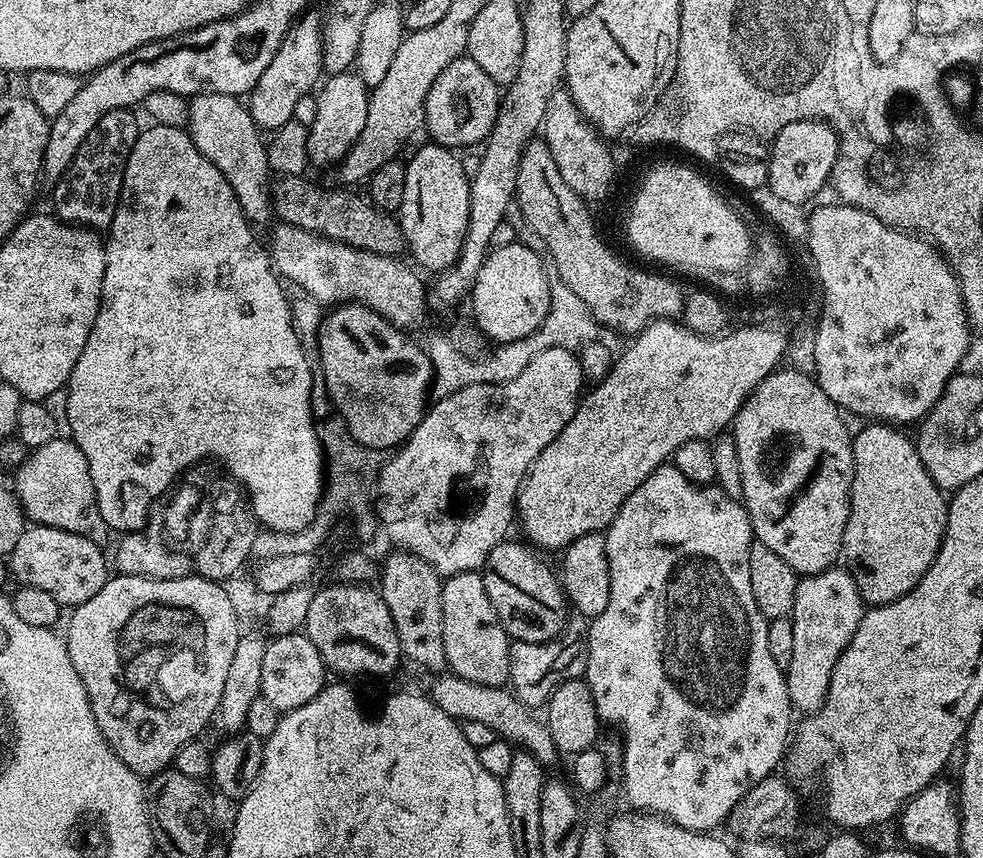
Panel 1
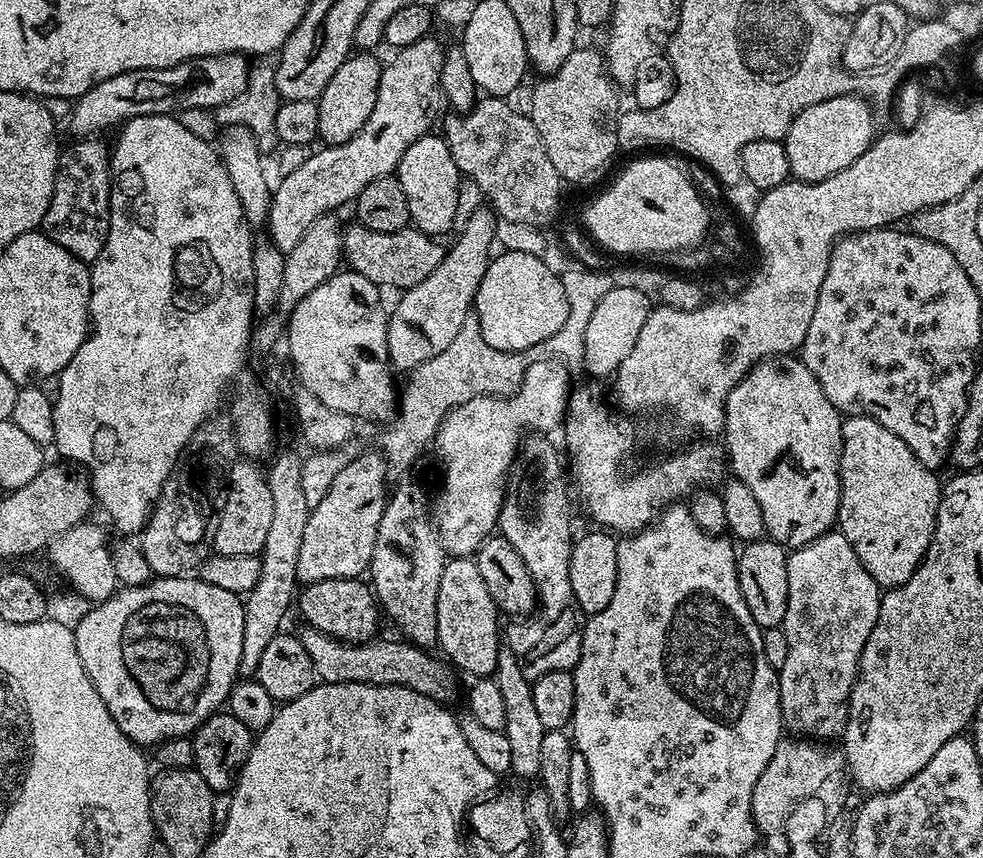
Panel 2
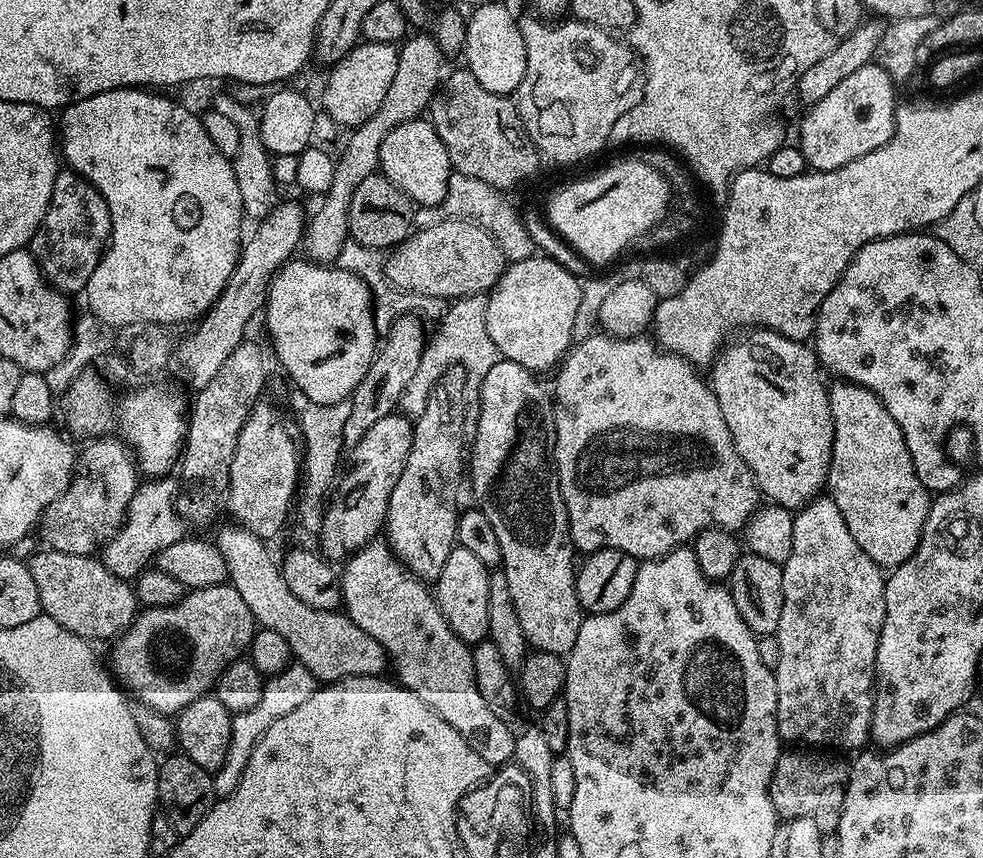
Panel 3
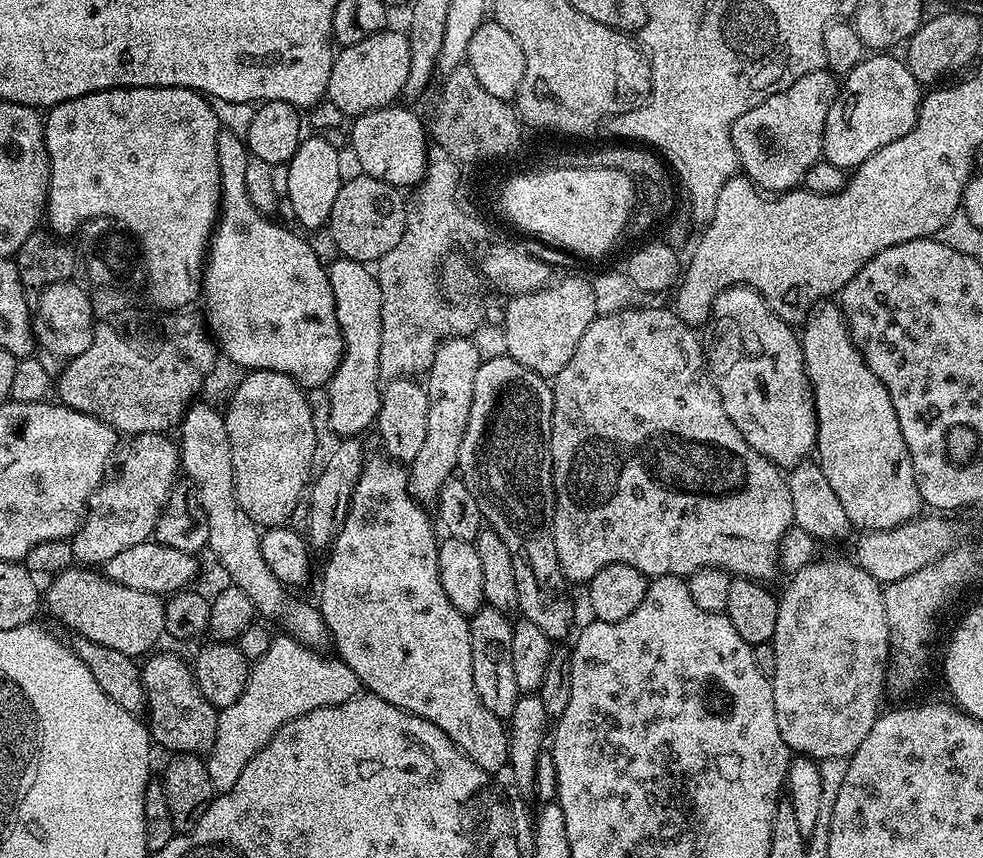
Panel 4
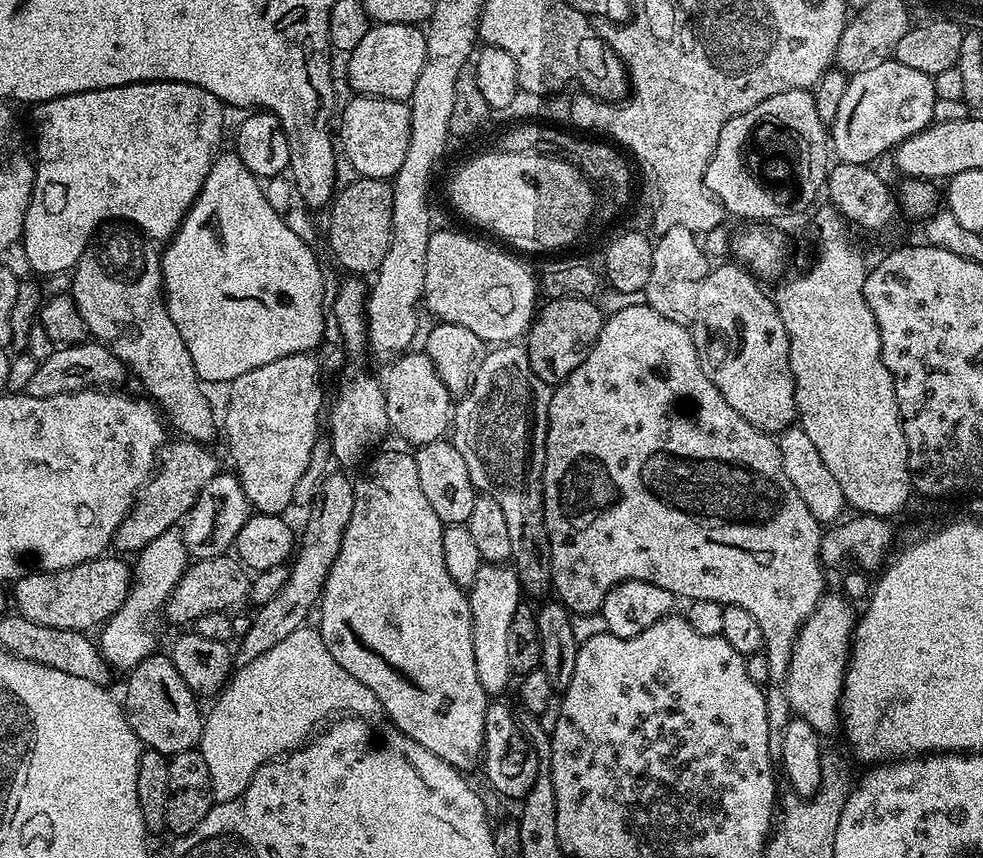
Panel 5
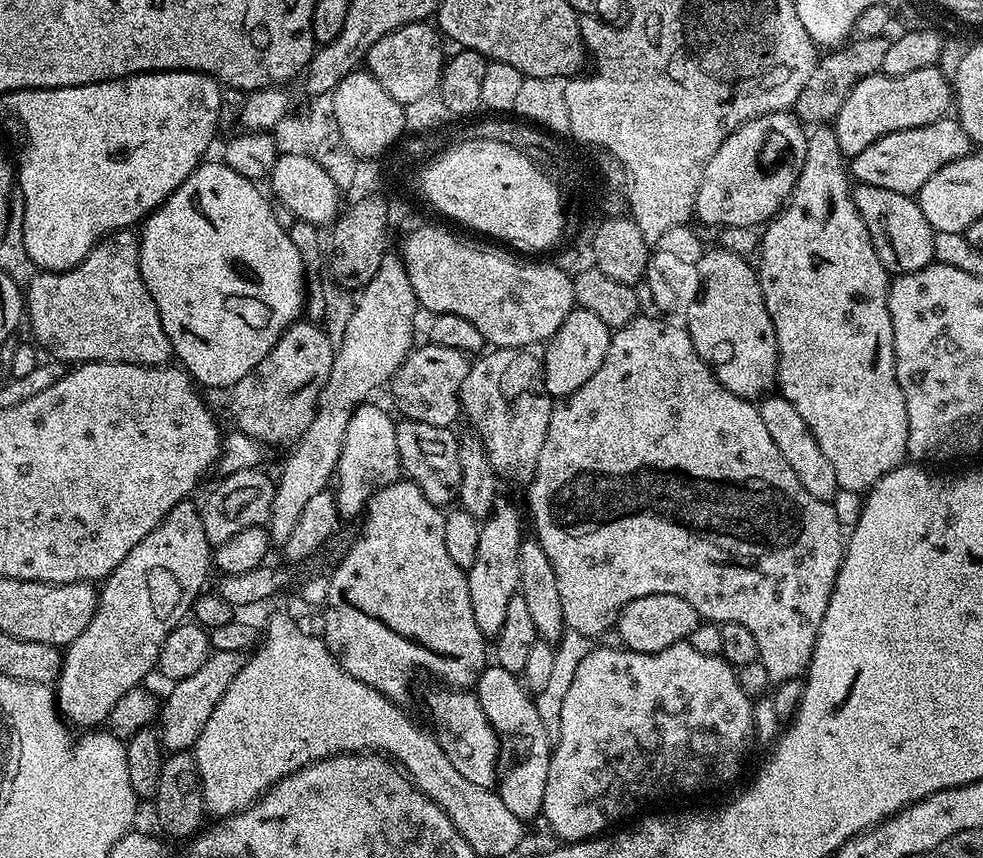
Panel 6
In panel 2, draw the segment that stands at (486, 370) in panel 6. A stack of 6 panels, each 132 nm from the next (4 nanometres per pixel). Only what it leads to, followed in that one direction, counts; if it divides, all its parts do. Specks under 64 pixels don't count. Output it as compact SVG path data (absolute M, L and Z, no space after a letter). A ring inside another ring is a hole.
M528 434L525 435L520 451L516 453L516 461L512 463L512 468L508 472L508 482L504 485L504 501L502 502L502 510L500 511L500 523L498 525L499 535L506 538L506 542L510 542L510 546L514 546L514 550L518 550L518 558L522 558L522 562L526 564L526 570L530 572L530 578L536 587L536 594L538 603L534 614L527 618L517 619L515 622L509 623L506 628L506 646L520 659L522 666L522 674L526 674L526 678L530 681L542 678L542 674L550 674L554 670L562 670L563 672L575 668L580 651L582 650L582 634L584 633L584 622L586 613L578 606L578 598L574 598L574 586L570 586L570 554L572 553L572 546L574 543L574 535L572 536L572 508L568 505L568 492L570 496L570 488L566 483L566 464L560 456L556 453L554 445L548 441L549 437L544 434Z

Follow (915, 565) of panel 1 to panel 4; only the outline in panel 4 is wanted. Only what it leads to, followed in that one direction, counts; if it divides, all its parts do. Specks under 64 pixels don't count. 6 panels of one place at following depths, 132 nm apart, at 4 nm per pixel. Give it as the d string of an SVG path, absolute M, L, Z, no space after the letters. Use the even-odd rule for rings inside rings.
M821 303L804 321L802 331L804 336L802 332L798 346L804 355L806 380L812 389L812 397L816 403L814 456L822 474L826 474L826 479L830 481L834 494L838 494L838 502L842 502L846 510L846 518L850 518L853 529L864 532L890 530L894 526L902 526L906 522L917 519L922 512L922 501L918 482L914 478L910 450L898 426L898 414L894 410L894 402L886 386L882 386L874 370L866 366L862 354L856 349L852 335L848 332L848 324L844 321L844 313L835 303Z

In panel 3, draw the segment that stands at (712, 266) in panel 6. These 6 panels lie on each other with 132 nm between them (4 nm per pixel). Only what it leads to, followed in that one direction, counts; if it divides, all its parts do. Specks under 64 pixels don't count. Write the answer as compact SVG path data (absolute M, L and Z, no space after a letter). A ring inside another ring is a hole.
M757 327L749 332L752 333L742 337L733 348L725 347L722 354L717 355L714 361L716 373L710 376L712 393L718 398L726 426L730 426L734 446L738 446L742 454L742 462L750 466L761 493L771 503L780 504L789 510L799 510L821 495L822 486L828 482L834 422L828 411L825 377L819 363L814 362L811 347L798 346L797 341L785 340L782 334L771 332L769 328Z

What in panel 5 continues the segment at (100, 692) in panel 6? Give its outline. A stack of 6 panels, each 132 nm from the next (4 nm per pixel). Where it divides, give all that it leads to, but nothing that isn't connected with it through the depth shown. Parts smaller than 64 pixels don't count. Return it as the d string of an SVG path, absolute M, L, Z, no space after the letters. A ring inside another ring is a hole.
M175 527L166 530L166 534L158 534L154 542L135 553L134 560L134 583L128 591L128 597L122 602L120 609L104 621L99 629L100 636L98 635L100 653L107 664L116 670L131 670L138 666L138 662L157 651L156 635L160 632L160 624L156 621L156 612L157 616L163 613L174 586L178 586L190 563L183 531Z

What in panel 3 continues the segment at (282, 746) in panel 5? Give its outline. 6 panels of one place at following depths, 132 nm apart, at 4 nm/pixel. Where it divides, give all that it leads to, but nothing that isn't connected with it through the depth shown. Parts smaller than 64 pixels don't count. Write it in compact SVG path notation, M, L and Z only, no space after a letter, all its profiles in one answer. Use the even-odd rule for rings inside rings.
M295 662L289 663L283 671L276 675L269 675L264 682L262 698L258 698L258 706L254 710L248 710L246 714L238 714L232 717L232 729L230 730L230 746L226 750L226 762L214 774L214 783L216 785L217 797L229 796L236 789L238 782L242 778L242 770L246 770L246 762L254 750L254 746L282 718L282 714L290 714L297 706L302 706L310 694L314 694L318 687L318 682L313 676Z

